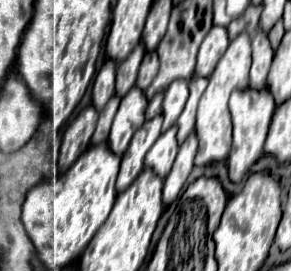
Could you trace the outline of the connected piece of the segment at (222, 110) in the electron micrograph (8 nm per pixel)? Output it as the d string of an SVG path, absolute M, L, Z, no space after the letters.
M240 33L236 39L230 41L226 53L218 61L214 73L208 77L208 87L198 103L198 115L196 115L196 133L200 139L196 165L208 165L214 161L224 161L230 151L232 143L232 123L228 113L228 97L234 89L246 89L248 87L248 69L250 69L250 37L248 33Z

